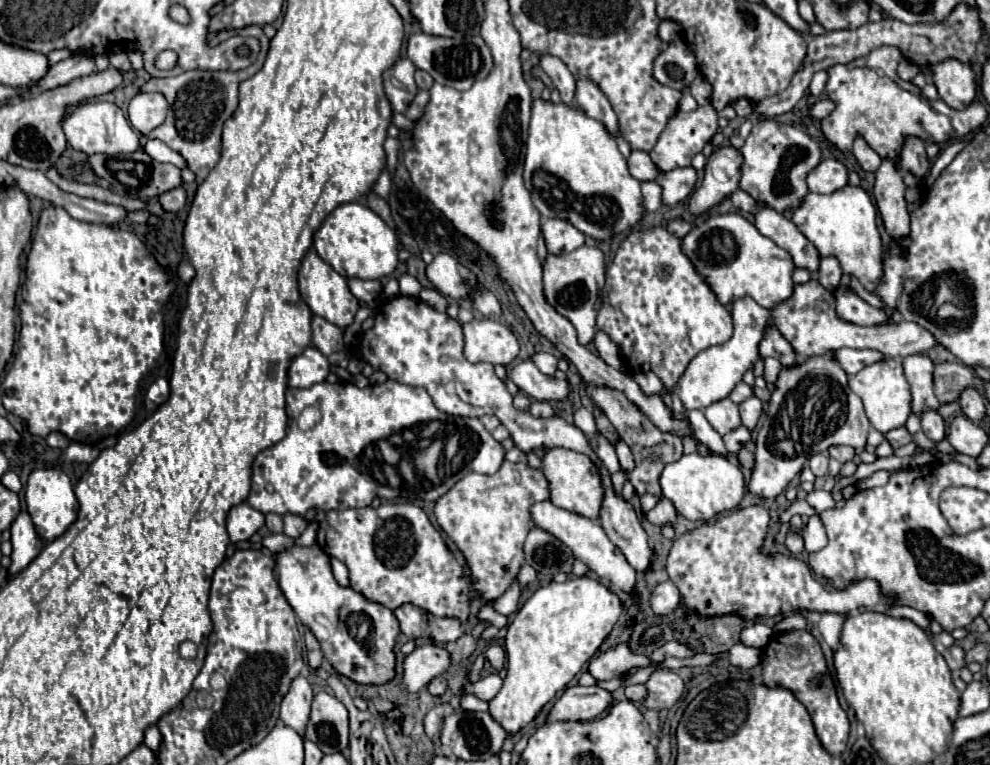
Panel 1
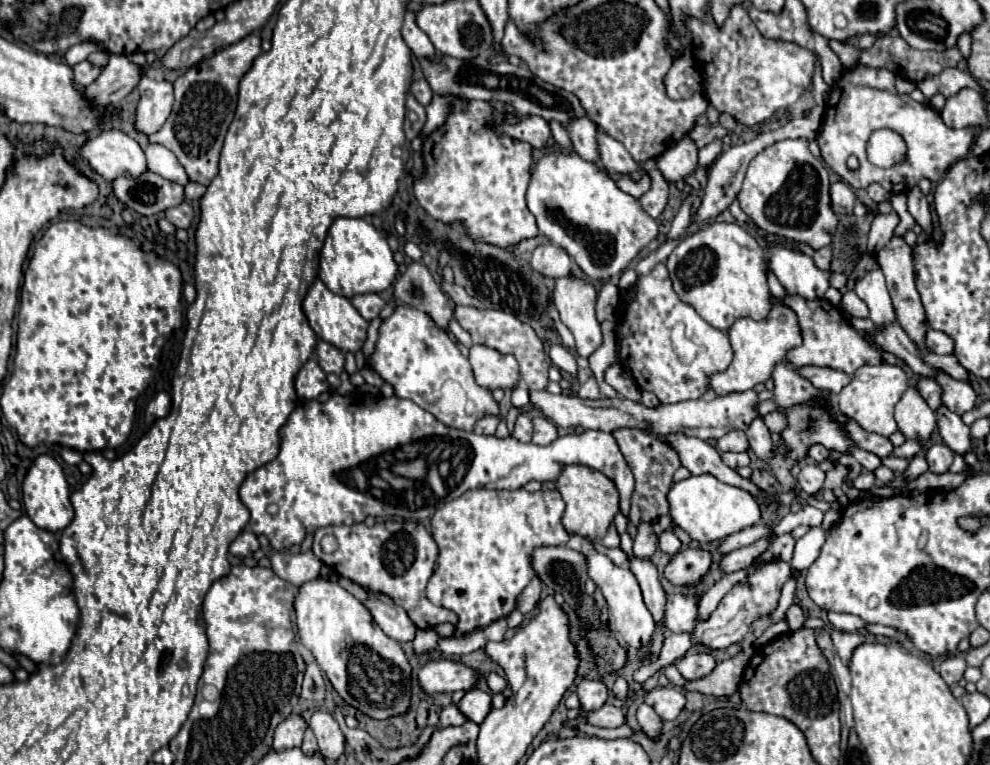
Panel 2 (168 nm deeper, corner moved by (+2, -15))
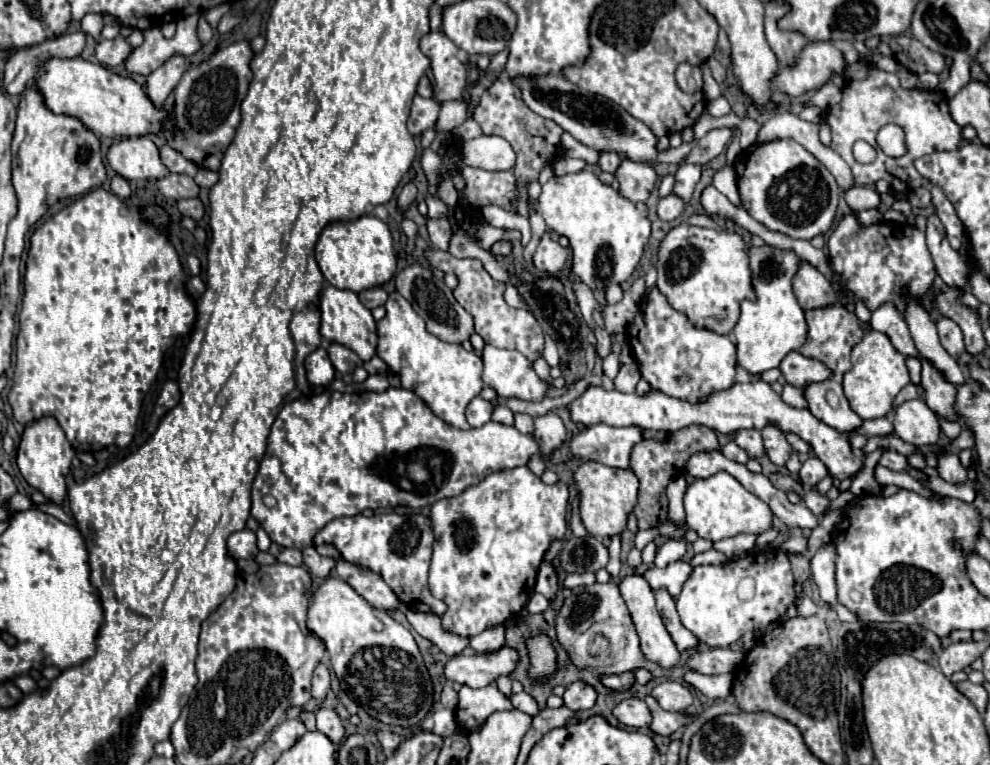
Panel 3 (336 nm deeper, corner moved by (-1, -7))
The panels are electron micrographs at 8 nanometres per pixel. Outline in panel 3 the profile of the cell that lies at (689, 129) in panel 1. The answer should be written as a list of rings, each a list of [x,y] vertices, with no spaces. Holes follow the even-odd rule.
[[[702,62],[700,64],[700,70],[702,70],[702,80],[704,80],[704,94],[708,100],[714,100],[722,94],[722,88],[716,84],[716,80],[712,78],[712,72],[710,72],[710,64],[708,62]]]

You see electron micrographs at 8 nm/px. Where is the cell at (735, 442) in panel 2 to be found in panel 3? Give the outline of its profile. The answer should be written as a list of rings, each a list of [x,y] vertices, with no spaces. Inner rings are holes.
[[[740,430],[736,434],[736,440],[734,440],[740,448],[746,450],[746,454],[750,458],[760,458],[764,454],[764,444],[762,444],[762,436],[758,430]]]

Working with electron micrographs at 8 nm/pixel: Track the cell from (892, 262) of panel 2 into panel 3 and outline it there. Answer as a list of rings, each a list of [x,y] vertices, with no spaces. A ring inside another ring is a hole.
[[[908,302],[904,320],[910,328],[912,340],[920,352],[920,356],[926,356],[938,370],[942,370],[942,374],[946,376],[946,380],[950,380],[954,386],[964,384],[966,378],[956,362],[956,358],[952,358],[940,344],[938,340],[938,332],[936,332],[936,324],[930,320],[928,312],[918,306],[916,302]]]

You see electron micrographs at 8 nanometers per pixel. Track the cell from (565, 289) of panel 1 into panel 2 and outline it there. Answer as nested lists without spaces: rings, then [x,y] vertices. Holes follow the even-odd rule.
[[[569,274],[563,278],[555,280],[555,288],[551,294],[559,314],[561,314],[561,322],[571,330],[571,334],[575,336],[575,352],[577,356],[587,358],[591,352],[595,352],[601,344],[601,326],[599,320],[595,316],[595,304],[597,304],[597,290],[593,286],[591,280],[581,278],[577,274]]]

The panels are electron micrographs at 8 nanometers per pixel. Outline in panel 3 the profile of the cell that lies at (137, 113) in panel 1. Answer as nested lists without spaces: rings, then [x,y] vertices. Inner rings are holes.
[[[174,54],[158,70],[154,70],[148,76],[146,92],[148,92],[150,100],[156,106],[162,106],[164,104],[164,100],[168,98],[168,94],[176,88],[178,80],[182,78],[184,70],[186,70],[186,58],[182,54]]]

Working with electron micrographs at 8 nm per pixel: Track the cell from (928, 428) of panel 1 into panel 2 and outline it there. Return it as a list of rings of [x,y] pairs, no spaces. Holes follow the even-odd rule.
[[[935,444],[935,446],[929,446],[925,458],[929,462],[929,470],[935,474],[941,474],[949,470],[953,462],[953,452],[945,444]]]

